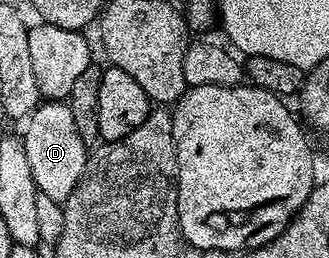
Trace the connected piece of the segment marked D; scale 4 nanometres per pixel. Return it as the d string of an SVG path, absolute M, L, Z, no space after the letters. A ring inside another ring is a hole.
M39 103L25 124L26 132L21 133L22 145L28 154L28 167L32 169L32 178L39 192L48 194L48 198L53 200L65 202L84 174L88 155L88 145L82 141L76 130L76 121L72 118L69 103Z

